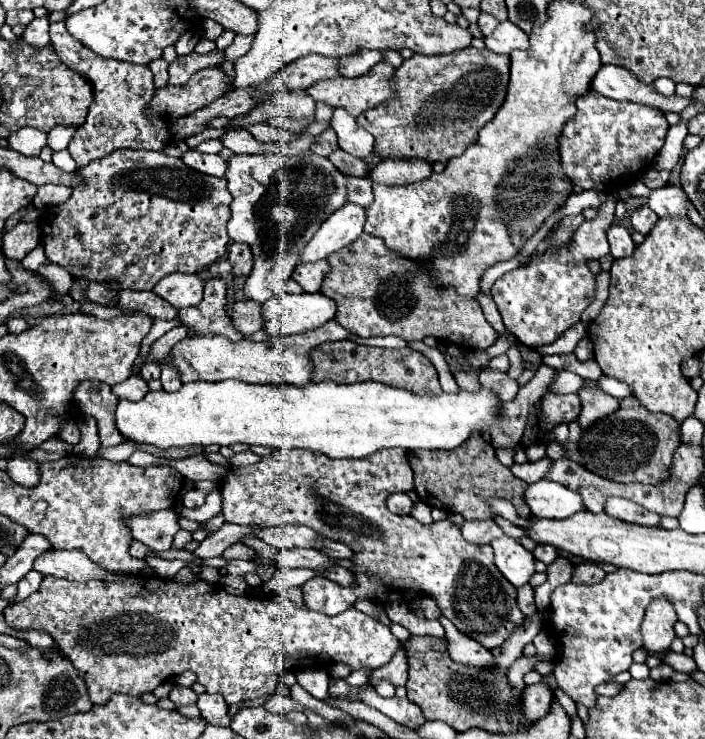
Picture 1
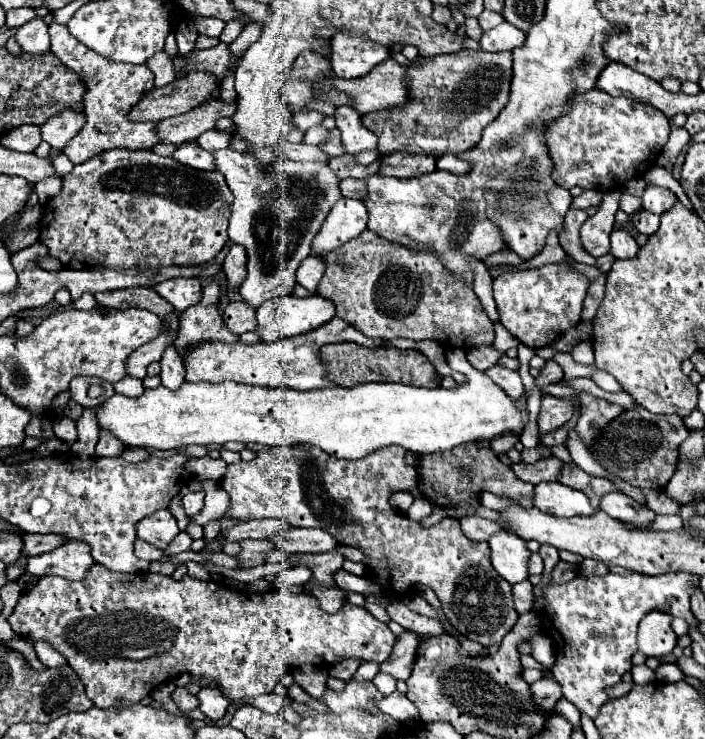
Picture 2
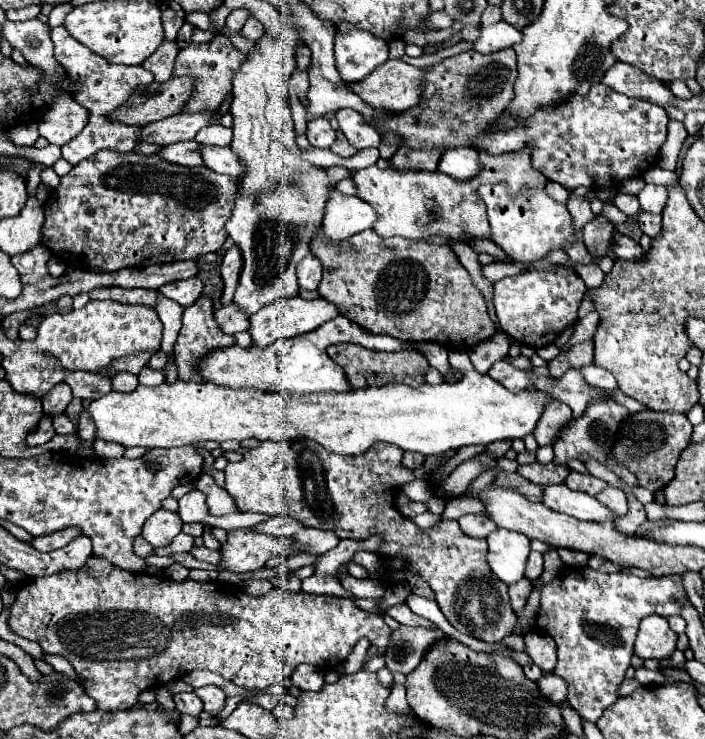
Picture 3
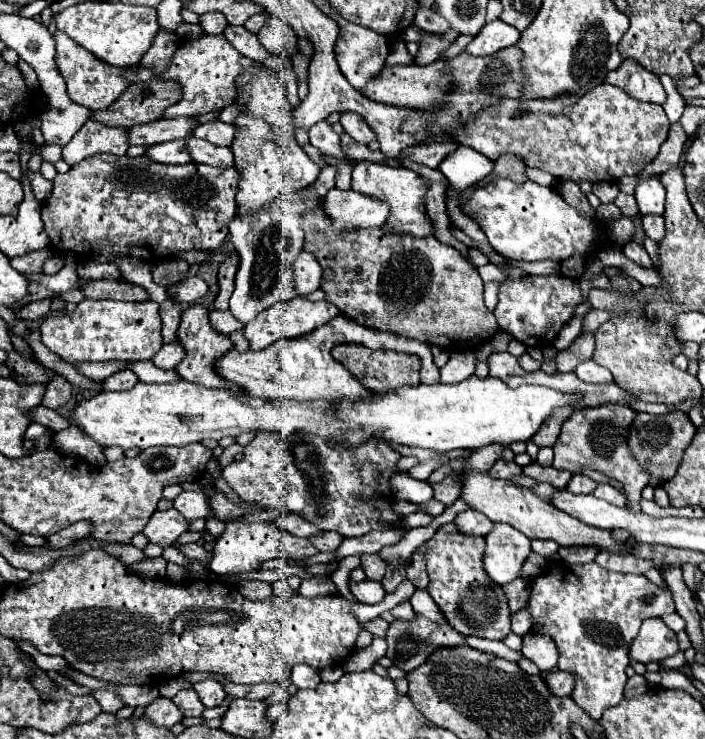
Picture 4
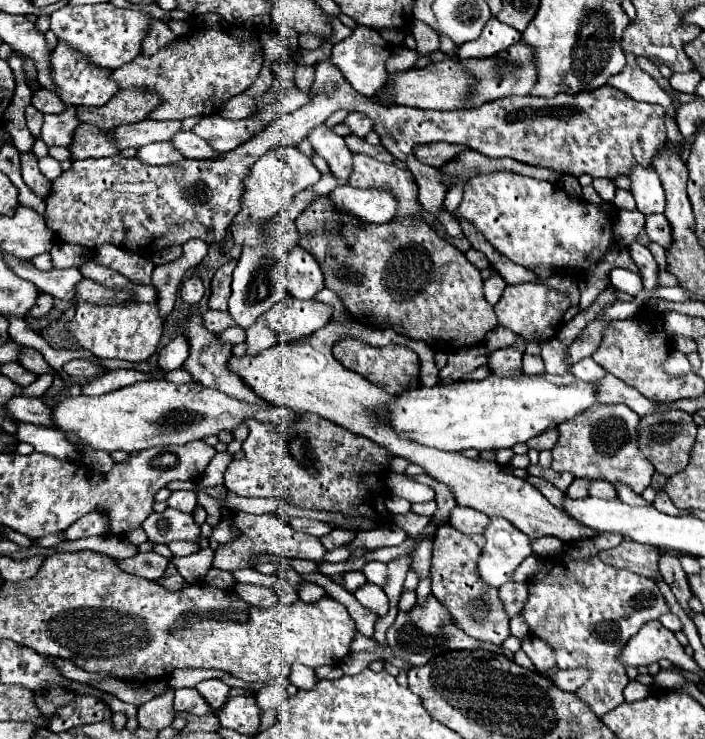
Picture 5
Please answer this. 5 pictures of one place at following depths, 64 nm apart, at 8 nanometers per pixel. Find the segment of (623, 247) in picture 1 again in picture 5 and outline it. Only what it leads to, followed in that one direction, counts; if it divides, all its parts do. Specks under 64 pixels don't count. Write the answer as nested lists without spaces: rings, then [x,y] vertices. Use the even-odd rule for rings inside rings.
[[[638,242],[630,244],[630,256],[632,260],[636,262],[638,270],[640,270],[640,276],[642,276],[642,282],[644,282],[644,288],[646,290],[656,290],[660,288],[658,284],[658,264],[654,260],[654,256],[650,254],[650,250]]]

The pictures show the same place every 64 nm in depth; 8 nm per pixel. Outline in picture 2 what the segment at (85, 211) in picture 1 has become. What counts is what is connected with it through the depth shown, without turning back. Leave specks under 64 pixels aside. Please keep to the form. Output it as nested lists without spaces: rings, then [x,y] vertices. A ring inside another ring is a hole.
[[[150,150],[102,152],[74,166],[74,170],[62,178],[62,192],[42,208],[38,240],[48,248],[50,256],[58,258],[62,266],[70,270],[90,270],[94,266],[156,270],[160,266],[204,264],[212,260],[228,240],[226,226],[232,200],[234,196],[220,172],[196,170]]]

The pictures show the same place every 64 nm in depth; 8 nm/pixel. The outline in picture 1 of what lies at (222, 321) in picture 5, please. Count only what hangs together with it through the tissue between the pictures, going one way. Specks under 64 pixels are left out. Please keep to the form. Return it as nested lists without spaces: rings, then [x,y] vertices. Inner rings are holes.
[[[252,300],[236,302],[236,304],[232,306],[230,320],[232,320],[232,326],[234,326],[238,332],[242,332],[244,336],[262,330],[260,304],[256,304],[256,302],[252,302]]]

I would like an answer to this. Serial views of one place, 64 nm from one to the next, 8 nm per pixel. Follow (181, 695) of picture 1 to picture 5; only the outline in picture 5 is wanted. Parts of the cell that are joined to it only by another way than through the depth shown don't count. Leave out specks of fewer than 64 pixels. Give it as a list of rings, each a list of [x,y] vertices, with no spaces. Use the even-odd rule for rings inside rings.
[[[180,688],[180,690],[176,690],[174,708],[184,710],[184,712],[192,712],[196,716],[212,714],[210,704],[196,692],[196,688]]]

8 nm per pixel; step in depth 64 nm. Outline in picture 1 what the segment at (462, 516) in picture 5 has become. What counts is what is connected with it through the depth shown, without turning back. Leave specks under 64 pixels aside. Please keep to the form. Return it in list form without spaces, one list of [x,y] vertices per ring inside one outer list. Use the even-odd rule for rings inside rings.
[[[466,520],[460,530],[462,536],[472,544],[488,544],[504,534],[494,520]]]

